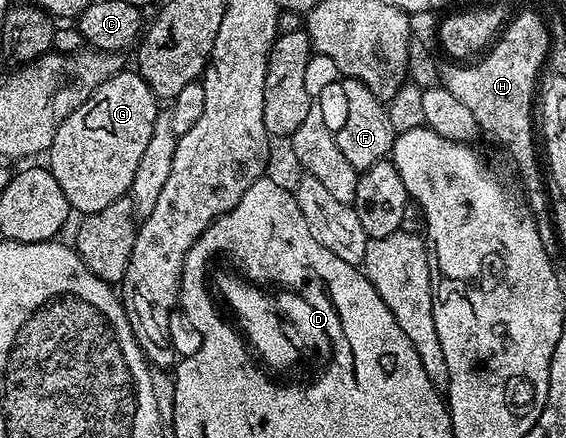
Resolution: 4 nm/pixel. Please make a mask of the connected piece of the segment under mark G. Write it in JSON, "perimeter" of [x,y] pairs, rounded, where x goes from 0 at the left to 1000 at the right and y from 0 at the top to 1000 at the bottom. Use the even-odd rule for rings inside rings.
{"perimeter":[[[219,158],[186,183],[134,253],[115,267],[90,324],[87,388],[101,422],[108,422],[108,441],[115,441],[127,484],[141,493],[163,491],[230,438],[235,395],[242,395],[242,368],[249,368],[249,349],[256,349],[263,313],[270,313],[270,285],[283,258],[283,228],[276,226],[270,203],[256,194],[244,160]]]}

